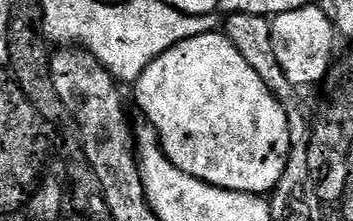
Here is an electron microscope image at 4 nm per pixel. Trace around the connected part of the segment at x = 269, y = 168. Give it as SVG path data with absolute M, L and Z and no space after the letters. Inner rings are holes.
M222 31L206 32L165 50L165 54L155 59L141 78L134 81L133 88L140 110L147 115L144 116L146 123L154 126L163 153L177 170L234 192L270 194L277 182L281 182L293 143L292 121L287 121L284 101L268 90L257 70L241 58L237 46L233 46Z

